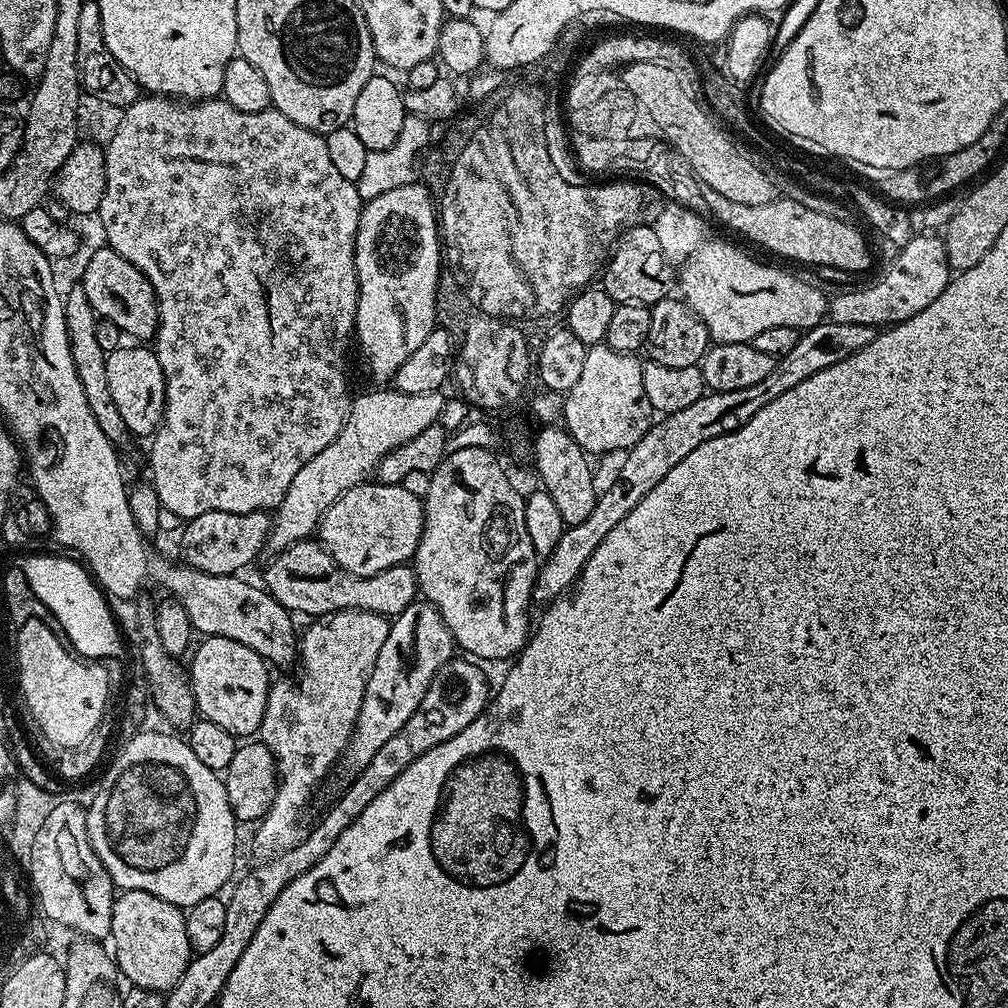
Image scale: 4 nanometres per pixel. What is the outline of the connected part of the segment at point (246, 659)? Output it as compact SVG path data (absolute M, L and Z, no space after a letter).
M210 636L201 641L191 653L192 668L190 664L190 683L197 713L203 719L222 726L222 730L230 730L232 736L255 737L266 710L269 665L254 650L250 650L250 646L242 646L242 642L234 642L225 636Z

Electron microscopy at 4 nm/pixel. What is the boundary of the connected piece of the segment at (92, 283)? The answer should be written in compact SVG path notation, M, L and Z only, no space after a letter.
M101 246L84 268L82 285L99 319L114 323L125 337L133 336L136 342L148 342L155 337L156 327L160 325L156 294L138 266L126 262L112 248Z

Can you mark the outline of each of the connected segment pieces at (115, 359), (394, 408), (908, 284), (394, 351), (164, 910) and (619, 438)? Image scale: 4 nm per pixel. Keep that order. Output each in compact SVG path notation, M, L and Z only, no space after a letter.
M119 346L107 353L105 358L107 385L110 386L111 397L122 414L133 437L151 437L160 427L164 417L166 402L166 378L162 374L162 366L158 362L155 351L148 346Z
M389 390L389 392L364 392L361 396L357 395L352 401L352 408L348 411L348 417L338 438L334 438L334 442L330 442L330 446L326 446L326 450L314 454L314 458L310 458L310 462L306 462L306 466L302 466L302 470L298 470L298 474L294 474L294 482L290 482L290 490L286 490L286 498L282 498L280 507L275 509L274 515L271 517L267 551L275 554L286 550L300 540L309 539L319 529L320 520L326 514L326 510L330 510L330 506L334 506L334 502L338 502L338 498L342 494L346 494L346 490L365 483L371 477L368 475L379 466L380 459L387 452L395 453L403 448L406 442L410 442L410 438L418 438L418 434L422 434L422 430L426 430L439 421L444 401L445 397L440 392L406 394Z
M916 234L910 242L906 242L896 256L896 261L888 268L888 273L881 278L877 284L872 284L869 288L852 288L849 292L840 292L834 295L828 301L828 316L834 322L855 322L861 326L870 326L871 328L880 330L885 326L901 324L906 318L914 318L914 314L918 314L922 310L926 310L926 306L930 306L930 302L934 302L934 298L938 298L938 294L942 294L946 290L948 281L952 279L953 269L948 267L948 259L946 258L946 246L943 239L936 234Z
M423 183L407 184L398 186L398 190L390 190L386 194L378 194L378 198L367 201L360 209L360 221L358 222L358 234L356 235L356 273L358 274L358 314L356 315L355 339L360 340L360 348L364 351L364 356L368 359L368 368L377 376L378 379L384 380L395 377L396 371L426 342L426 338L432 333L432 329L437 327L436 323L436 287L440 281L440 266L442 263L442 236L438 231L438 208L432 199L431 192Z
M146 890L121 891L120 897L110 904L110 937L112 944L116 947L114 959L121 977L129 981L129 985L137 988L153 988L156 992L167 994L176 985L178 978L186 974L188 962L194 953L190 946L190 938L186 938L186 915L185 909L179 908L177 904L166 902L154 894L146 894Z
M603 342L589 347L578 382L574 382L563 397L562 417L563 427L585 454L623 453L634 447L652 427L654 413L650 398L646 398L646 390L642 387L644 364L636 359L633 353L610 350L610 346Z

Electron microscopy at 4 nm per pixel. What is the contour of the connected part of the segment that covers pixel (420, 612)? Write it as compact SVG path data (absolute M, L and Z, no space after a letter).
M417 602L406 606L400 616L389 623L386 642L378 650L378 662L366 682L366 694L362 700L362 710L356 719L350 742L340 755L338 764L348 778L356 777L359 772L370 766L370 758L410 722L418 710L426 690L438 670L447 660L453 659L454 641L442 614L434 605Z

